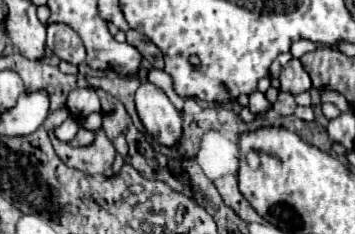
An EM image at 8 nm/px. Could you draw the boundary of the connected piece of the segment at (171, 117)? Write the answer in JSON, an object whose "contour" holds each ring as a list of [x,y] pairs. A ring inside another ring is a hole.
{"contour":[[[142,82],[136,90],[136,112],[144,128],[164,146],[174,146],[180,140],[180,112],[168,96],[150,82]]]}

